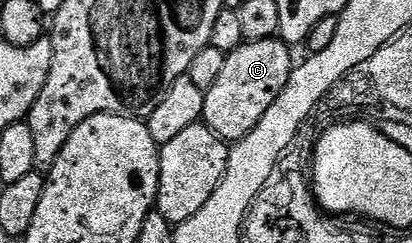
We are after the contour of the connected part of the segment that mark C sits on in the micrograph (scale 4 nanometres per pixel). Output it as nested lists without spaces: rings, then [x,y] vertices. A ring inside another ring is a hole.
[[[266,38],[256,42],[244,42],[232,54],[227,55],[225,69],[213,88],[205,91],[205,108],[202,121],[218,138],[228,144],[234,144],[249,136],[253,128],[269,112],[269,107],[277,96],[289,84],[289,76],[293,69],[291,62],[292,47],[282,38]]]

